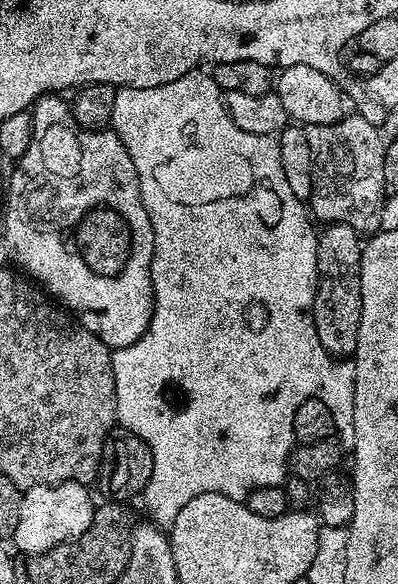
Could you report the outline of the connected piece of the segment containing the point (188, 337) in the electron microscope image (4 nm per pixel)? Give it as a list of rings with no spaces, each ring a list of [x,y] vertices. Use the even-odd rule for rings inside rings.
[[[204,71],[187,73],[182,75],[182,79],[174,79],[174,83],[166,83],[162,87],[146,87],[145,89],[125,89],[120,87],[117,88],[114,95],[114,115],[112,116],[110,128],[112,132],[118,135],[118,139],[122,139],[126,151],[130,151],[130,159],[134,159],[134,167],[138,171],[140,198],[146,207],[154,231],[154,251],[152,252],[152,300],[154,304],[148,330],[144,332],[142,339],[134,342],[129,349],[117,349],[112,355],[114,383],[116,384],[116,419],[125,430],[132,432],[138,439],[148,444],[150,451],[153,453],[153,474],[150,475],[149,483],[142,492],[142,500],[144,499],[144,505],[148,508],[149,515],[152,516],[149,517],[151,524],[157,527],[171,527],[174,519],[178,519],[178,511],[182,511],[182,507],[186,507],[186,503],[190,503],[190,499],[194,499],[198,495],[221,493],[227,497],[244,499],[247,498],[250,491],[254,491],[258,487],[283,485],[286,480],[286,470],[288,469],[288,456],[292,454],[294,442],[296,441],[294,415],[302,403],[313,399],[326,403],[326,407],[331,411],[333,419],[340,417],[340,421],[344,421],[344,433],[354,433],[355,367],[351,360],[337,359],[328,354],[318,341],[318,332],[315,330],[312,304],[316,294],[316,268],[318,267],[316,239],[318,233],[315,228],[312,230],[312,225],[314,226],[313,218],[310,216],[305,202],[300,201],[298,195],[294,195],[294,191],[290,191],[290,183],[286,183],[286,175],[282,171],[282,159],[276,161],[276,181],[272,181],[272,169],[268,169],[268,173],[264,173],[264,169],[260,169],[260,165],[256,165],[256,169],[252,169],[252,173],[248,173],[248,165],[252,165],[252,161],[248,161],[248,157],[256,157],[256,153],[252,153],[252,141],[248,141],[250,131],[244,131],[244,137],[228,137],[228,141],[224,141],[224,137],[220,137],[220,133],[224,133],[224,129],[220,129],[220,125],[216,125],[216,121],[220,121],[220,117],[216,117],[216,113],[212,113],[212,105],[224,105],[224,93],[218,87],[218,83],[214,83],[212,76],[207,72],[204,73]],[[284,197],[288,197],[288,217],[284,217],[284,213],[280,213],[280,209],[268,209],[268,205],[272,205],[272,201],[276,201],[276,205],[280,205],[280,201],[284,201]],[[160,217],[164,217],[165,223],[168,224],[165,229],[160,226]],[[165,383],[176,383],[178,387],[182,387],[183,409],[177,411],[176,408],[170,406],[169,401],[166,400],[166,395],[162,395]]]

